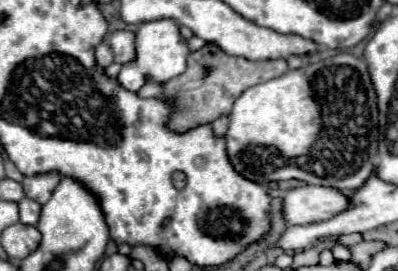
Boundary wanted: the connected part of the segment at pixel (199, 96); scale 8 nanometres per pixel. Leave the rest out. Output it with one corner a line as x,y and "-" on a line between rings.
205,44
201,50
191,52
187,58
187,70
169,80
165,84
163,98
175,98
177,108
171,114
169,126
177,132
185,132
193,126
199,126
203,122
213,122
221,114
229,114
233,108
233,102
243,94
243,90
273,80
277,76
283,76
287,72
287,62
285,60
269,60
269,62
251,62
245,58
235,58
215,44

